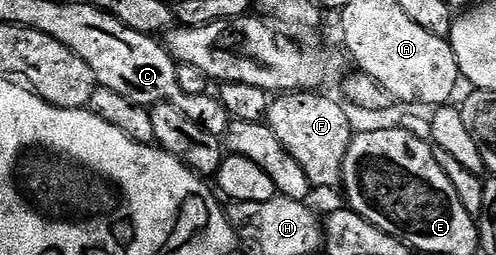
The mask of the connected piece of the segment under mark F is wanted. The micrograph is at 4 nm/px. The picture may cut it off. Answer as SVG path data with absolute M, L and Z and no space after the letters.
M290 91L280 93L269 102L266 122L268 128L282 141L286 153L302 165L313 188L336 187L342 183L342 169L346 161L346 149L354 134L348 115L328 95L316 91Z

